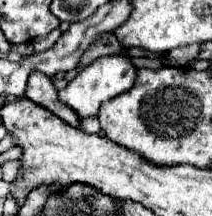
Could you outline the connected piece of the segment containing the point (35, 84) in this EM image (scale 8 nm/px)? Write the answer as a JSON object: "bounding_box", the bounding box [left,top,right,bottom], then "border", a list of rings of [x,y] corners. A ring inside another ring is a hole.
{"bounding_box":[25,73,81,127],"border":[[[33,73],[29,77],[29,85],[25,91],[25,97],[29,97],[31,101],[35,101],[37,105],[49,109],[53,115],[61,117],[65,123],[73,125],[73,127],[81,127],[81,119],[77,117],[77,113],[71,113],[69,105],[61,105],[59,97],[57,97],[57,89],[53,85],[53,81],[43,75],[43,73]]]}

